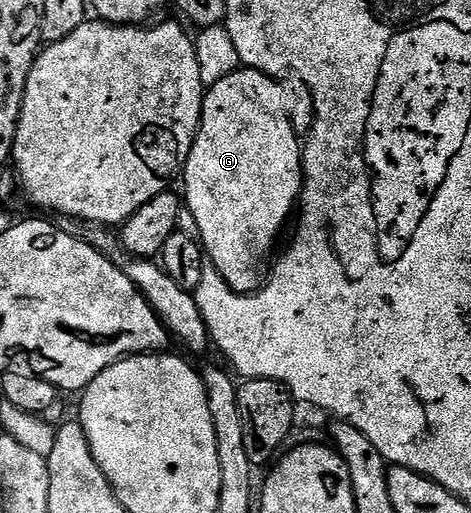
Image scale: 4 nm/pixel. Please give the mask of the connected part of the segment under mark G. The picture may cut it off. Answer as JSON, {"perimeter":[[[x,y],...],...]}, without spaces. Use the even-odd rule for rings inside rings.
{"perimeter":[[[240,68],[206,89],[201,105],[201,122],[197,125],[197,135],[193,137],[193,147],[183,167],[183,202],[188,213],[189,210],[193,213],[193,222],[197,225],[195,234],[206,259],[238,294],[256,292],[267,281],[265,261],[274,257],[273,245],[301,196],[302,149],[299,135],[287,120],[287,112],[283,112],[281,84],[276,77]]]}

